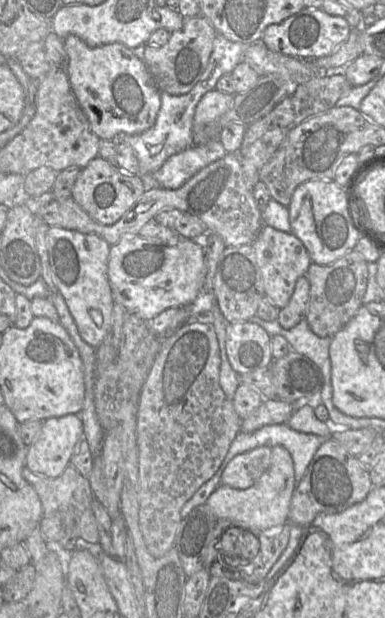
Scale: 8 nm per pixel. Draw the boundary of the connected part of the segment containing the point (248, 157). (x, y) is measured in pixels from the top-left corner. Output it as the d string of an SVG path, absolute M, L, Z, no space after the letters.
M342 72L334 75L318 75L297 84L295 91L291 95L286 96L269 114L247 125L242 144L236 152L226 153L221 159L202 168L177 189L147 189L137 202L114 224L104 225L96 222L72 199L54 199L37 212L33 212L33 214L39 223L43 222L49 226L96 235L112 245L123 238L136 236L139 230L159 212L177 209L198 217L207 227L209 234L204 237L194 238L194 240L205 250L208 272L216 266L219 256L227 246L250 245L264 226L261 209L257 206L253 196L253 187L255 183L259 182L258 174L261 167L271 158L287 132L302 121L336 106L337 101L343 95L346 95L352 87L354 86Z

